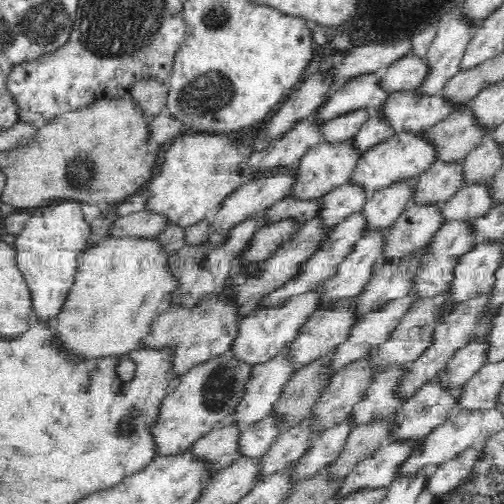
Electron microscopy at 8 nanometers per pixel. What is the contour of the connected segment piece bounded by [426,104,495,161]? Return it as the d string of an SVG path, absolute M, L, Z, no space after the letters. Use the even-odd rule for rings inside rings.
M472 104L450 114L446 120L426 129L436 145L436 158L444 161L464 159L480 142L495 130L478 121Z

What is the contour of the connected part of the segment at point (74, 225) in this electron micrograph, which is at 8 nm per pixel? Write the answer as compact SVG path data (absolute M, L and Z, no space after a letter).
M66 201L56 206L35 208L20 236L12 240L17 253L17 266L30 287L34 315L41 322L52 322L62 312L68 292L74 284L78 258L88 244L91 224L82 214L82 204Z

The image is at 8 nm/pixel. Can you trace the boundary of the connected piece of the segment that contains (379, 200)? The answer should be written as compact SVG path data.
M402 178L382 190L373 192L364 206L365 219L370 229L392 228L404 210L414 202L418 178Z

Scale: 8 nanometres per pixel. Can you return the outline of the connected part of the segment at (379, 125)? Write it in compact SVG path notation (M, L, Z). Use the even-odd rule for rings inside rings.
M372 110L370 118L364 122L358 134L354 136L354 143L360 149L360 154L364 154L371 146L390 138L396 129L390 125L388 117L384 111Z

